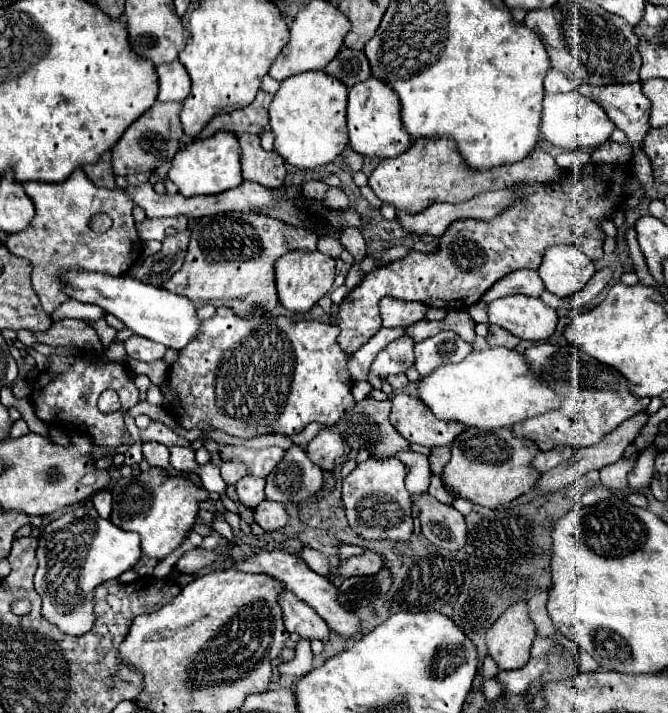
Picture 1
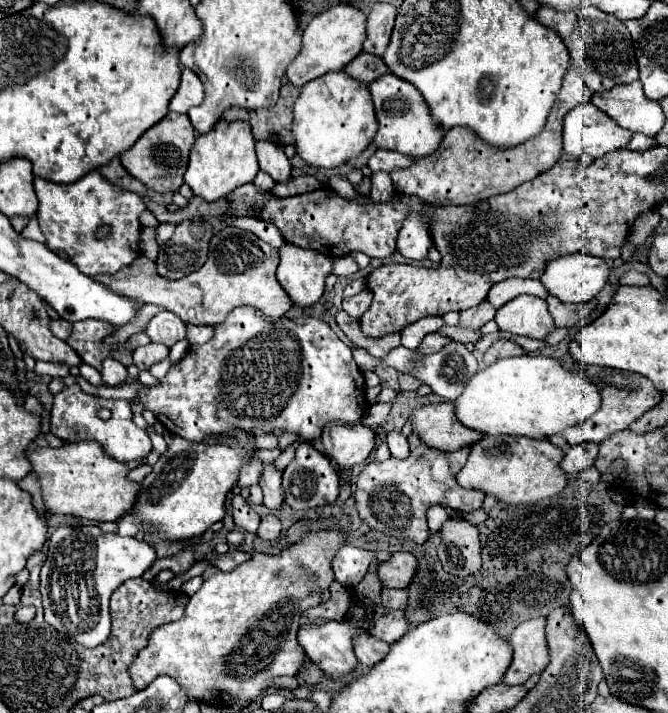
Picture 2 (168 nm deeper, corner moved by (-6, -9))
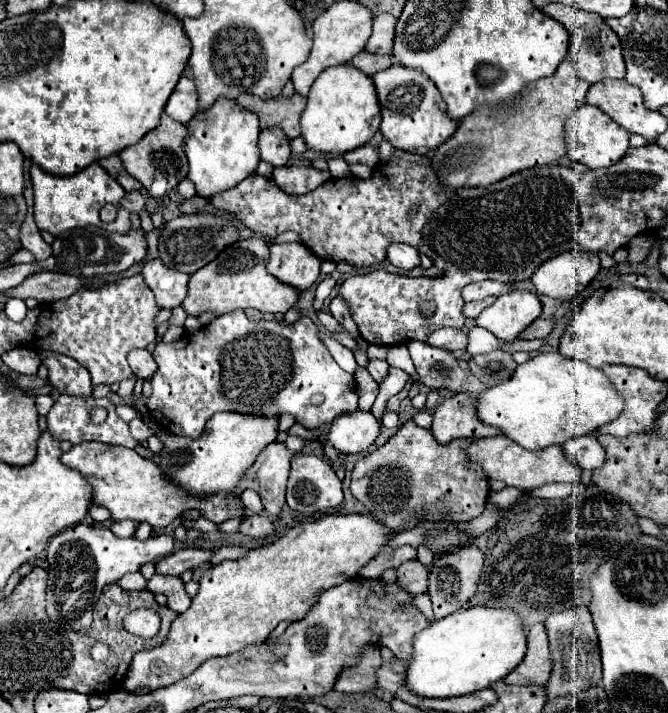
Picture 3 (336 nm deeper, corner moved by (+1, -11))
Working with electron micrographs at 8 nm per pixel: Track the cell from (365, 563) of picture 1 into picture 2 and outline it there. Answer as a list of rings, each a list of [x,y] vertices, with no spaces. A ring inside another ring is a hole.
[[[391,553],[387,561],[377,563],[381,587],[407,587],[415,575],[417,559],[411,553]]]

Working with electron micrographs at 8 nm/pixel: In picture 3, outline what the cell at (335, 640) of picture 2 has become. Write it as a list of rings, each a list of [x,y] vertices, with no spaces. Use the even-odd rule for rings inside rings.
[[[366,647],[360,663],[352,669],[346,669],[340,679],[336,681],[336,691],[340,693],[366,693],[372,687],[376,687],[376,671],[382,667],[382,657],[378,653],[378,647]]]

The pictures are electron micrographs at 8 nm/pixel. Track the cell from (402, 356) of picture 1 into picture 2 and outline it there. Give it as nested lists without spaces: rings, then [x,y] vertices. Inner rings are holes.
[[[429,333],[429,335],[425,335],[423,337],[423,341],[421,341],[421,345],[415,349],[417,353],[425,353],[425,355],[429,355],[429,353],[435,353],[435,351],[439,351],[443,345],[447,345],[449,343],[449,337],[445,337],[445,335],[439,335],[439,333]]]

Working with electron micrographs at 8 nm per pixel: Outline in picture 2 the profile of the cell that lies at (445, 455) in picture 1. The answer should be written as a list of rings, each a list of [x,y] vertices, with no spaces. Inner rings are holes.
[[[409,435],[411,453],[405,461],[389,457],[381,463],[369,463],[357,477],[355,489],[355,507],[359,517],[375,531],[411,539],[415,543],[425,543],[429,537],[427,529],[427,507],[431,503],[451,507],[455,511],[475,511],[481,507],[485,495],[479,491],[469,491],[457,485],[455,475],[465,465],[469,457],[469,447],[461,447],[459,451],[445,453],[423,445],[415,435]]]

